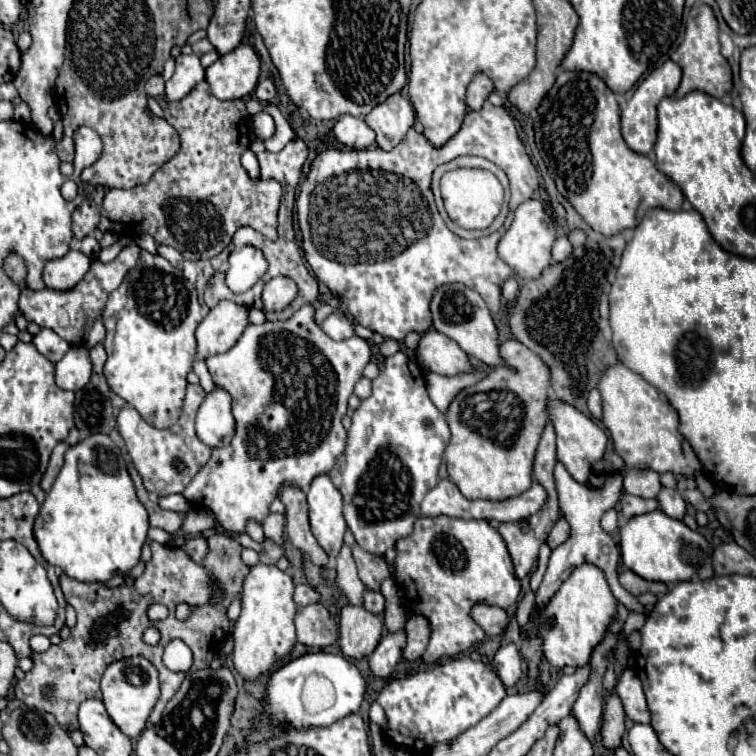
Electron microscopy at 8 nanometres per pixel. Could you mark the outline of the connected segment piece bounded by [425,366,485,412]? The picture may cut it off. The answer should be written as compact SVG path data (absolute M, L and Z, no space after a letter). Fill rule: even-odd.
M475 366L471 372L461 372L457 376L439 376L435 372L429 372L425 376L427 382L427 392L431 402L445 412L451 404L451 400L465 388L465 386L473 386L477 384L481 378L485 376L485 368Z

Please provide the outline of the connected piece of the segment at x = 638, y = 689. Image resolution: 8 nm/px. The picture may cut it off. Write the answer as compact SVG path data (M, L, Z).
M625 670L619 684L615 686L617 696L623 702L625 714L631 722L639 722L639 724L649 724L649 708L647 708L647 700L645 700L645 692L643 686L639 682L639 678L635 676L633 670Z

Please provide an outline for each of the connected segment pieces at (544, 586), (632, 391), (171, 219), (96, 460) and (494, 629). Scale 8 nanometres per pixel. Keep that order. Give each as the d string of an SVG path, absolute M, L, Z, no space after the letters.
M557 462L555 464L555 482L557 482L557 494L559 494L559 508L561 508L561 514L563 518L569 522L571 526L571 536L567 542L563 542L561 546L557 546L553 552L551 552L551 558L549 558L549 566L547 566L547 572L545 572L545 578L539 586L539 590L535 592L535 608L533 608L533 614L537 610L541 610L545 604L549 604L549 600L555 596L555 592L559 590L559 586L567 580L567 576L581 564L593 564L597 568L601 568L605 572L605 578L611 586L611 592L613 596L623 602L629 610L635 610L635 612L645 612L645 608L637 602L637 598L633 594L629 594L617 580L617 564L619 564L619 550L617 550L617 544L613 542L613 538L599 526L599 520L603 516L603 512L607 512L609 508L613 508L617 502L619 502L619 496L623 492L623 476L621 474L611 474L607 476L605 484L597 490L589 490L587 486L579 484L569 472L567 468Z
M621 362L609 366L597 384L603 402L603 424L611 432L615 452L623 458L627 468L639 470L653 470L653 472L673 472L685 476L703 474L697 456L693 454L689 442L685 442L683 450L683 436L679 434L677 426L677 412L667 402L667 398L645 382L637 372L629 370Z
M199 82L191 94L183 100L169 102L165 110L165 120L177 130L181 138L181 150L165 162L147 184L129 190L107 190L101 204L101 224L103 232L113 232L117 236L137 238L141 232L149 232L157 244L173 246L183 254L185 260L209 260L223 252L235 230L241 226L251 226L269 240L277 240L277 210L281 200L281 184L275 180L251 178L241 166L241 154L249 148L249 114L243 100L219 100L209 90L209 84Z
M97 432L65 452L65 464L41 504L33 530L43 558L71 578L83 582L109 582L113 576L125 576L137 566L141 548L147 540L149 518L145 506L135 494L125 454L113 436Z
M477 604L471 610L471 618L485 630L487 636L499 636L507 626L507 612L503 608Z

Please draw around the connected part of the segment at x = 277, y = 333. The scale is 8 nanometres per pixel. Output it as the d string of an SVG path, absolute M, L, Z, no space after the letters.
M301 306L287 320L265 322L261 326L249 324L231 350L207 360L207 368L215 386L223 388L233 398L235 436L229 446L213 448L209 462L187 484L183 496L195 506L209 508L217 522L227 530L243 532L245 520L255 518L257 522L263 522L263 518L269 514L271 500L277 498L277 492L283 484L295 484L307 490L313 478L329 474L335 466L335 460L345 450L347 432L341 426L341 418L345 416L349 394L353 392L355 380L361 378L369 360L371 348L367 340L359 336L339 342L331 340L315 324L313 306Z

